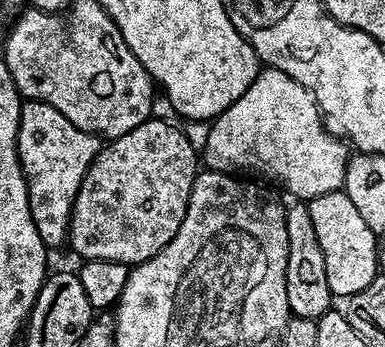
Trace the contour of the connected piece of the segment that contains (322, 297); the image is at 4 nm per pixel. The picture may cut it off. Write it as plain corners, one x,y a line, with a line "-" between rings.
293,202
293,207
287,208
288,216
286,217
286,233
288,234
288,260
286,261
286,301
288,302
288,310
295,317
306,317
307,319
318,320
326,312
330,310
334,303
334,297
330,293
330,285
326,282
326,260
322,257
322,245
318,245
318,237
314,234
314,221
310,218
310,209
307,202

